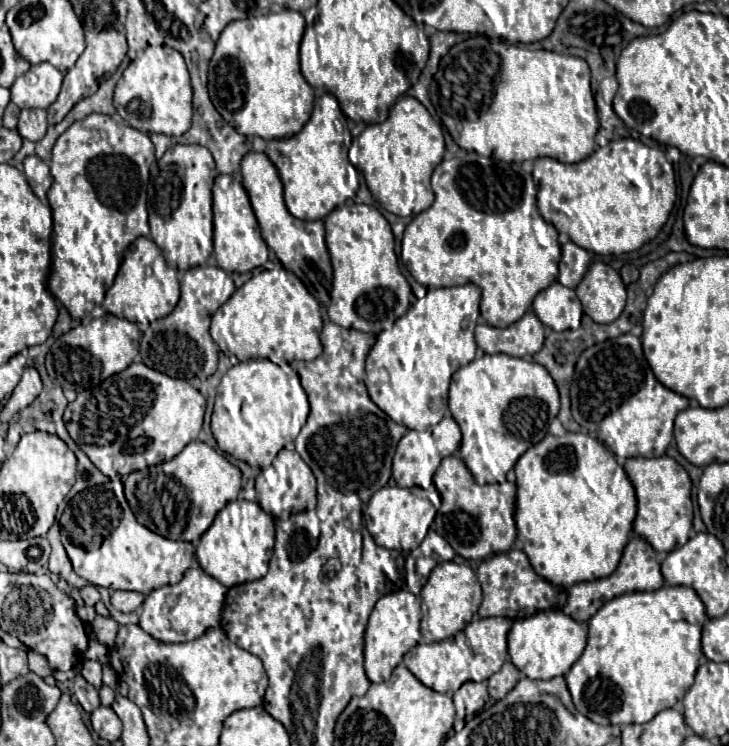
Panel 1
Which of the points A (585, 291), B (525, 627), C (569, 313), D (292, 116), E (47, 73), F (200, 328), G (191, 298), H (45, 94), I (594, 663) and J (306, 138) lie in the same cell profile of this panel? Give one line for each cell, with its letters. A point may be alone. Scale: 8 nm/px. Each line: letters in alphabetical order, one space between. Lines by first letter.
A
B
C
D
E H
F G
I
J

